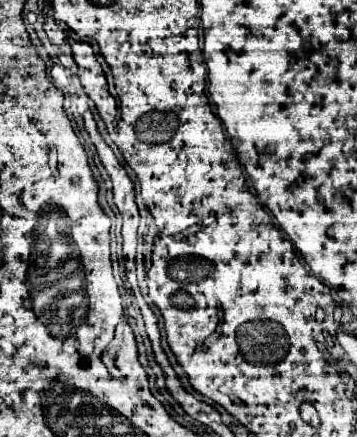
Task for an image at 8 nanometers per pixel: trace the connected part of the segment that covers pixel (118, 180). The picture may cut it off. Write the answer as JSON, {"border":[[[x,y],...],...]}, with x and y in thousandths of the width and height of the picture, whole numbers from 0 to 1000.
{"border":[[[252,254],[235,259],[235,286],[241,286],[241,300],[252,304],[252,314],[258,314],[263,332],[269,332],[269,346],[275,346],[275,359],[280,359],[291,387],[303,391],[303,400],[314,410],[319,469],[331,474],[331,483],[345,499],[342,542],[384,542],[392,492],[387,492],[387,474],[381,474],[381,460],[375,460],[370,414],[364,414],[353,387],[319,359],[314,341],[291,327],[286,309],[275,304],[269,277],[263,277],[263,268],[258,268]]]}

